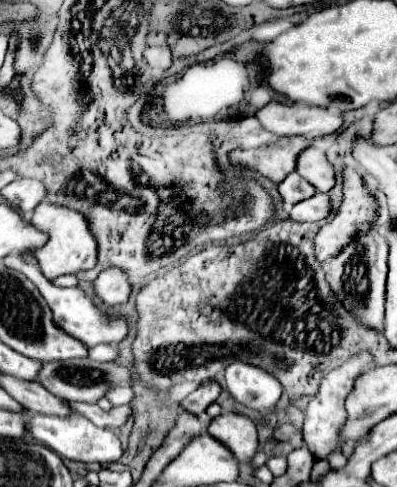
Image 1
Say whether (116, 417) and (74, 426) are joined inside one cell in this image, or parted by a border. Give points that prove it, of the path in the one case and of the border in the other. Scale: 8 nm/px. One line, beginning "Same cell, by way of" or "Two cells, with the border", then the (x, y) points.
Two cells, with the border (75, 413), (85, 416), (92, 424), (100, 428), (115, 430)

